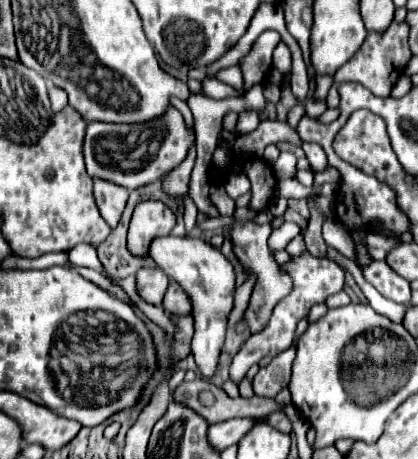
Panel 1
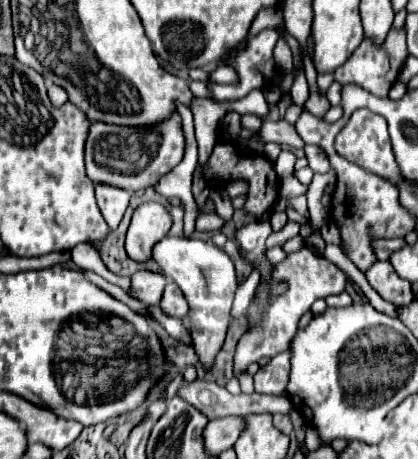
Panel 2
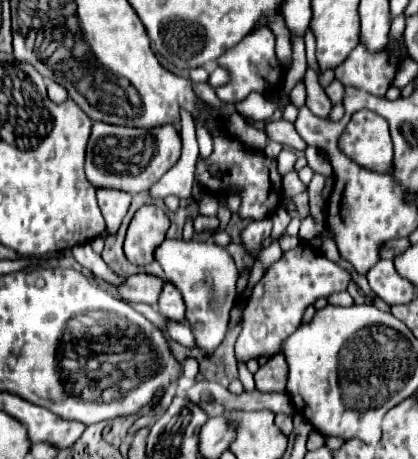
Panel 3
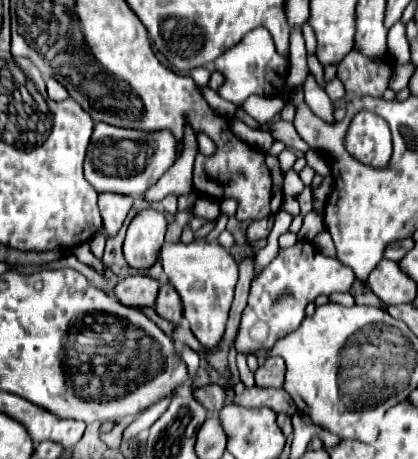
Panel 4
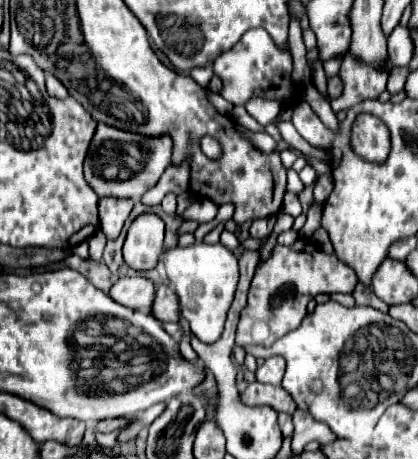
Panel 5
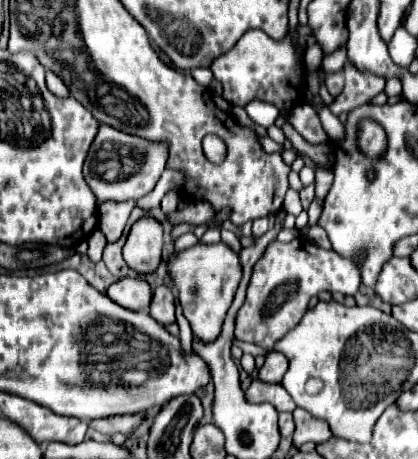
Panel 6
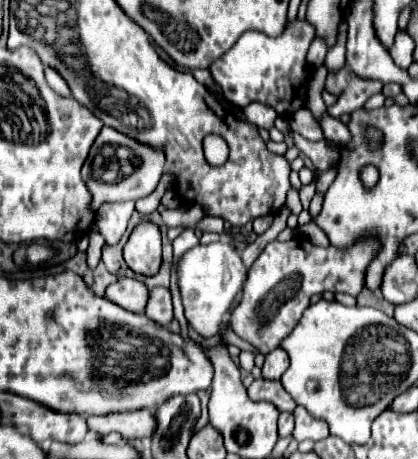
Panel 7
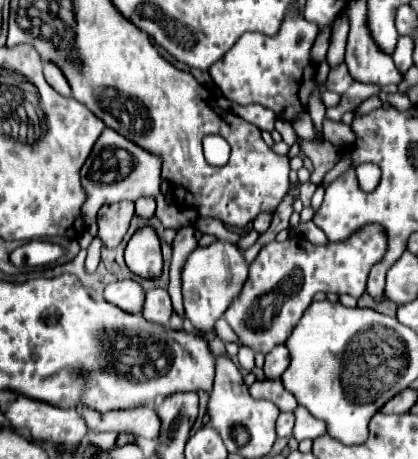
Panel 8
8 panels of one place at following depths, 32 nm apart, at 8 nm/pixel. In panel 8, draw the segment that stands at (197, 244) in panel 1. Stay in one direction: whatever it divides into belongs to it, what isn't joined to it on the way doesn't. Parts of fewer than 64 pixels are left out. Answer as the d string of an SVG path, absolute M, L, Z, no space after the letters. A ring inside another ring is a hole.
M216 240L210 246L198 246L186 260L182 270L182 294L184 294L184 310L186 318L200 332L208 332L214 328L214 322L222 318L224 310L232 304L232 300L240 294L250 272L250 264L244 260L238 244L230 244L224 240Z

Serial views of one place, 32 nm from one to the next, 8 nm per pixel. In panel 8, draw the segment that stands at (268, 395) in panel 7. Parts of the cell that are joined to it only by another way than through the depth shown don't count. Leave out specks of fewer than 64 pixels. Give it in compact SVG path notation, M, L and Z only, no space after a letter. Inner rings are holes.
M276 378L276 380L256 380L252 386L250 386L250 394L254 398L264 398L264 400L270 400L274 402L282 412L292 412L298 404L296 404L296 398L284 388L282 384L282 378Z

